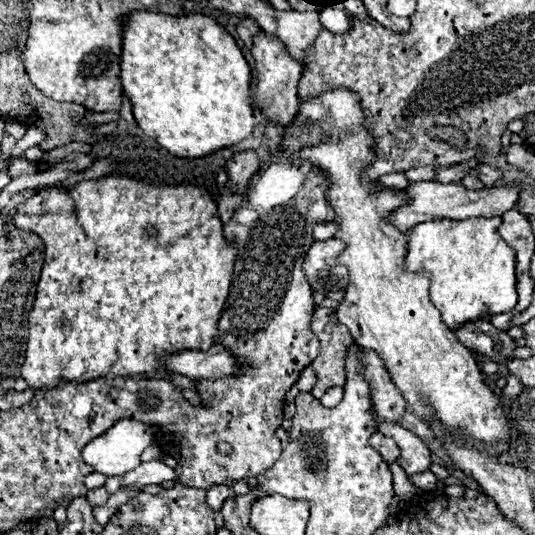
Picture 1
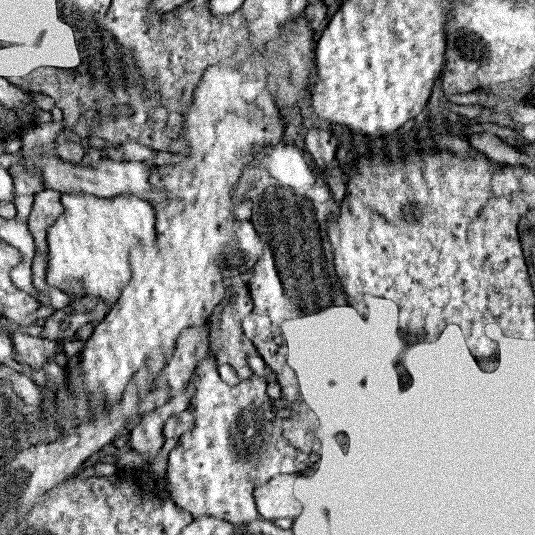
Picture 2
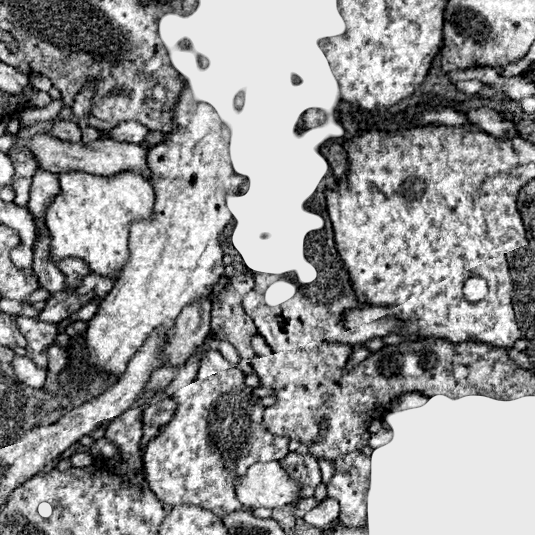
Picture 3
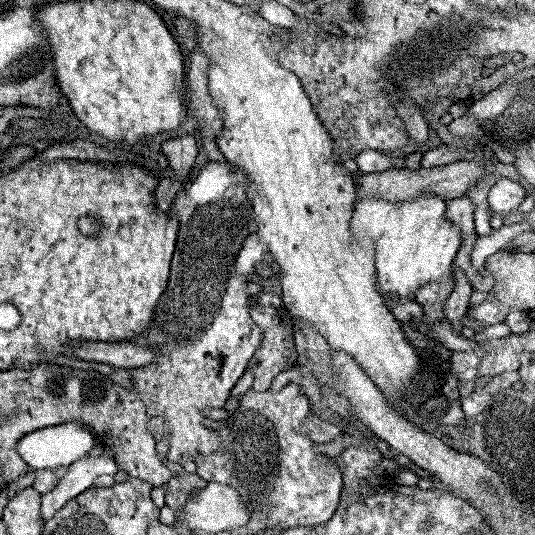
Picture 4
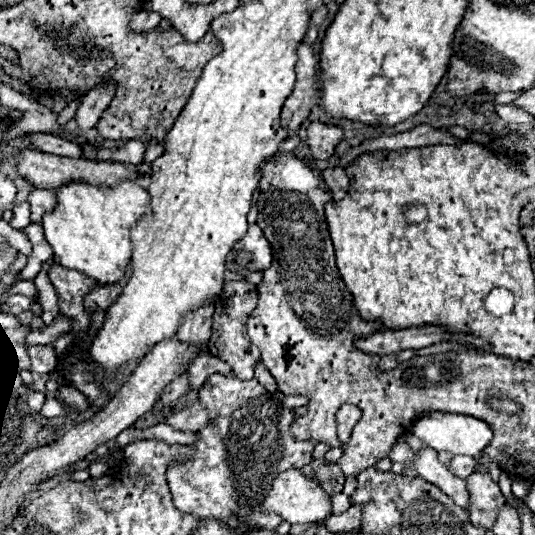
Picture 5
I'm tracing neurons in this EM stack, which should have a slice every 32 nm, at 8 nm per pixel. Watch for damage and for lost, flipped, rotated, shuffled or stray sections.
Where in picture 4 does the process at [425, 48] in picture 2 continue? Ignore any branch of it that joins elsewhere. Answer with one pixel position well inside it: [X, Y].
[116, 58]

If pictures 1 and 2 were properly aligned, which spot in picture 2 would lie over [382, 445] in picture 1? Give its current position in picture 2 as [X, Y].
[179, 424]

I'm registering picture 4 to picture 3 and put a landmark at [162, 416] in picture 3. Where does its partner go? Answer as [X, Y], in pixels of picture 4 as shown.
[322, 436]

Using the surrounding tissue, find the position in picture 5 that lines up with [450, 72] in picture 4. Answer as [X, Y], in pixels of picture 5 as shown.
[52, 63]

